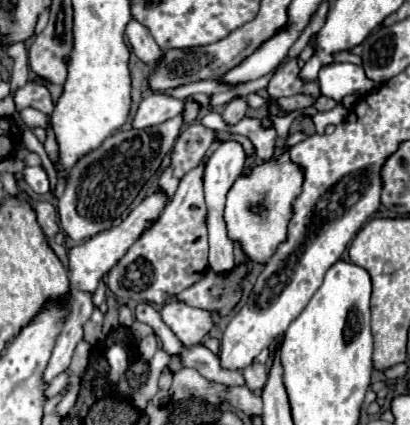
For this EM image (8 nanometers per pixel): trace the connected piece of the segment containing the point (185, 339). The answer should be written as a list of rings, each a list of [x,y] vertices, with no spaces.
[[[177,299],[161,307],[161,319],[177,335],[185,349],[199,345],[215,325],[213,313],[207,309],[193,309],[191,305],[185,305]]]

